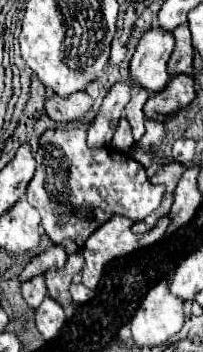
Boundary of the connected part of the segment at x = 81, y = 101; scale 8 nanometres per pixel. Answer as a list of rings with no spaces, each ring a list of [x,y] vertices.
[[[76,92],[74,96],[60,98],[60,96],[50,96],[46,100],[46,112],[54,122],[60,124],[72,124],[72,122],[82,122],[86,120],[88,112],[92,110],[92,98],[86,92]]]

